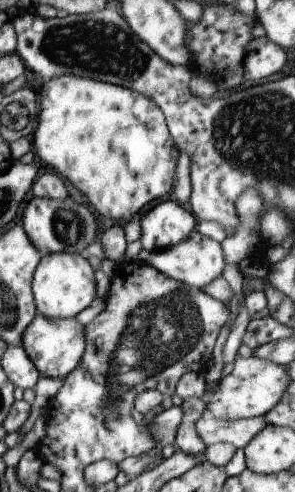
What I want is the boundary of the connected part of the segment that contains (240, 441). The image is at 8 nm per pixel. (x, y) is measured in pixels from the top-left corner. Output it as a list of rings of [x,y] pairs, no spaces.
[[[205,414],[196,421],[195,426],[196,433],[207,446],[227,443],[238,449],[244,449],[254,435],[267,425],[262,416],[226,421]]]

